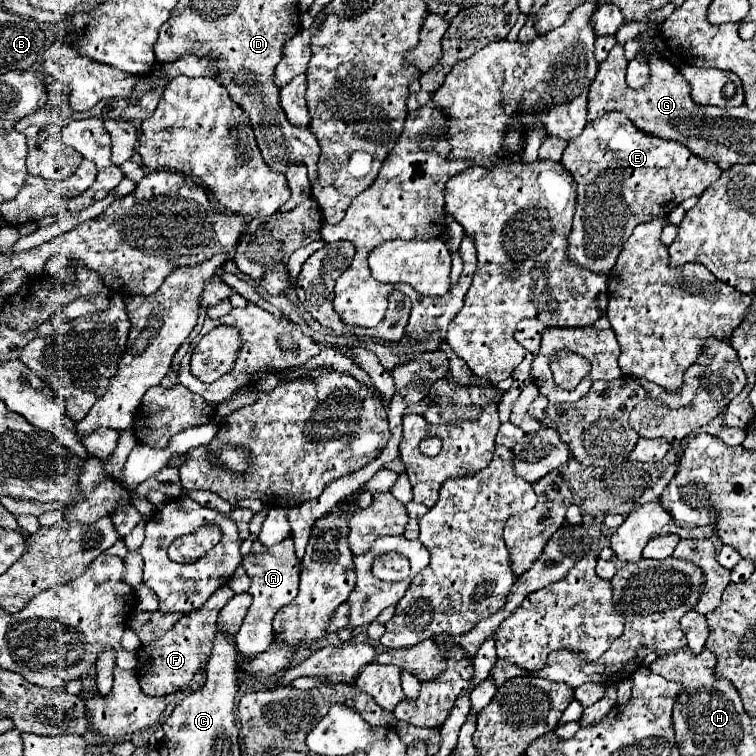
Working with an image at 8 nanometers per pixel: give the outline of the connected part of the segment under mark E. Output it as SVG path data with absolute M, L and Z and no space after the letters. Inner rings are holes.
M608 112L588 122L584 132L568 142L562 166L578 184L578 206L566 248L568 260L598 274L610 272L624 240L638 224L668 216L682 200L700 196L722 174L716 162L698 158L678 142L640 132L620 112Z

